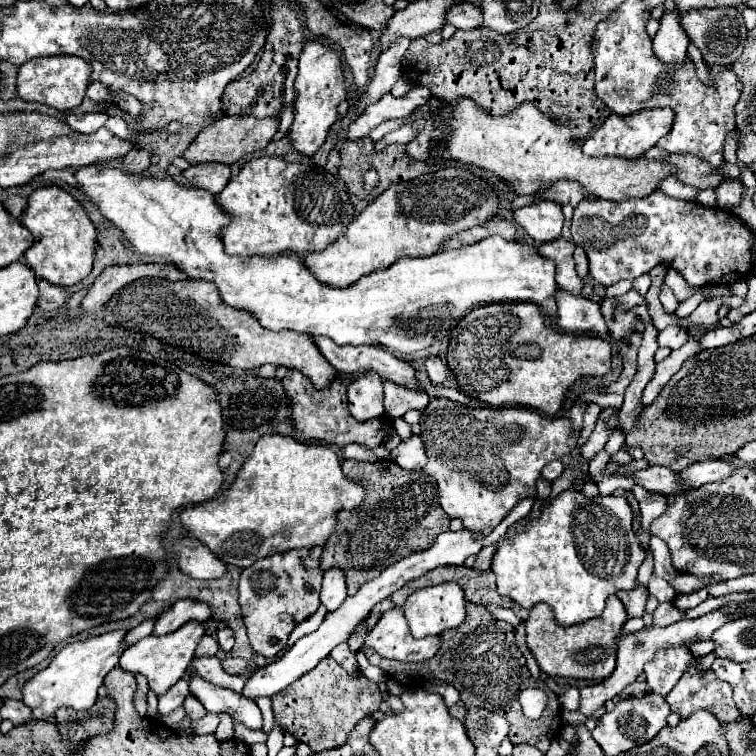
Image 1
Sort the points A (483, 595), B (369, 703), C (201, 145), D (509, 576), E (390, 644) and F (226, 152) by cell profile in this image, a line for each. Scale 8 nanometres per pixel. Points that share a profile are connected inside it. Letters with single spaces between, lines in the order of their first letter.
A
B
C F
D
E

